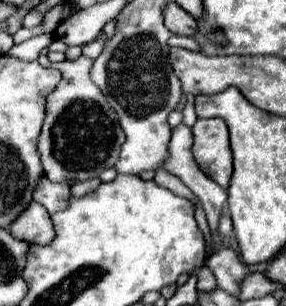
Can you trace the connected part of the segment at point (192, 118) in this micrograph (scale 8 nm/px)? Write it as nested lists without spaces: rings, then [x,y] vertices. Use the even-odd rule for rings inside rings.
[[[188,94],[186,97],[187,97],[187,107],[184,107],[182,111],[183,123],[189,127],[192,127],[197,121],[197,115],[194,108],[195,97],[191,94]]]

